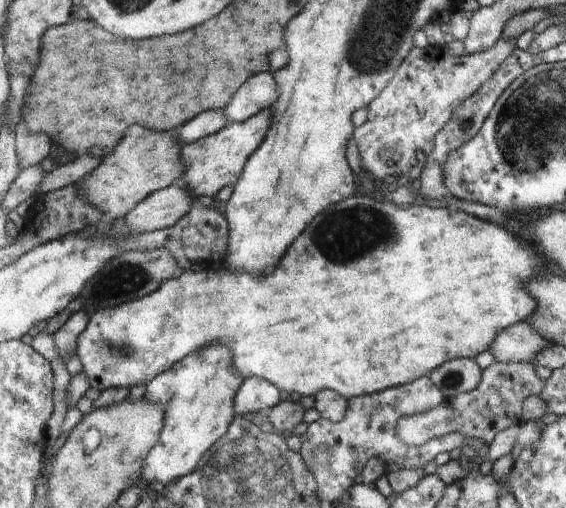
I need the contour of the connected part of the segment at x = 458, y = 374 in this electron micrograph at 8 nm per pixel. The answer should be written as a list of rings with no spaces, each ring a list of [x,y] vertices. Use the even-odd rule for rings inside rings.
[[[467,357],[446,361],[428,374],[448,399],[457,394],[471,392],[481,382],[482,368],[474,359]]]

